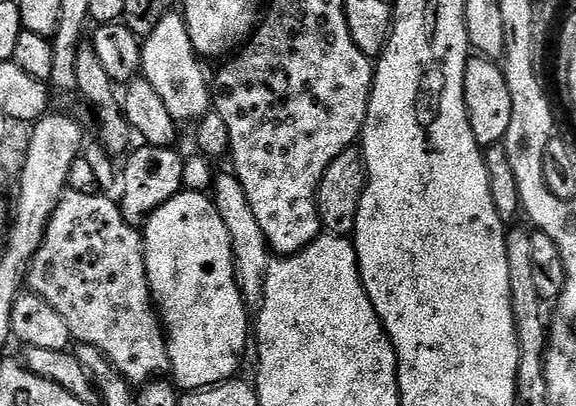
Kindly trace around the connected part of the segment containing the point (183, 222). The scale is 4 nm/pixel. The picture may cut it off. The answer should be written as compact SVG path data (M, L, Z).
M180 190L147 217L141 235L147 284L167 337L169 376L176 389L211 388L232 379L238 373L235 371L243 360L243 351L249 348L249 304L235 281L229 230L225 230L225 222L221 222L215 201L201 192Z

